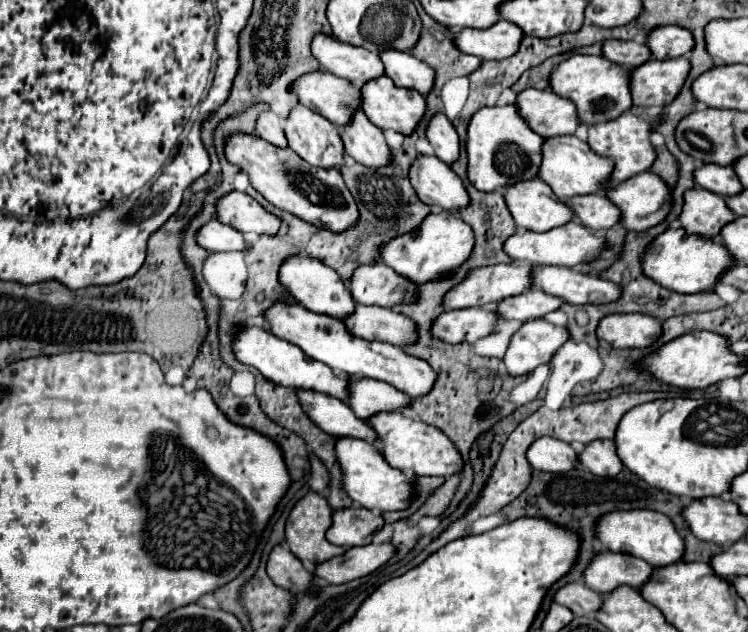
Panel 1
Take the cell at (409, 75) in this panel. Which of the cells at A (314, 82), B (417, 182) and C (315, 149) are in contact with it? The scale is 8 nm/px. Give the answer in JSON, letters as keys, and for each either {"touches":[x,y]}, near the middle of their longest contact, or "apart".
{"A":"apart","B":"apart","C":"apart"}

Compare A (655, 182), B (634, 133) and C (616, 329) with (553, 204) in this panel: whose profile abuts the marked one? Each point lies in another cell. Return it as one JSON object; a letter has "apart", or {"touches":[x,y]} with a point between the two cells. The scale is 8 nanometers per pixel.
{"A":"apart","B":"apart","C":"apart"}

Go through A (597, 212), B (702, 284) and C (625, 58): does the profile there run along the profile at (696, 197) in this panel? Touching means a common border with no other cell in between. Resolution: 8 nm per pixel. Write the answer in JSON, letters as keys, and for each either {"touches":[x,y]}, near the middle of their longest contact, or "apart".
{"A":"apart","B":{"touches":[698,233]},"C":"apart"}

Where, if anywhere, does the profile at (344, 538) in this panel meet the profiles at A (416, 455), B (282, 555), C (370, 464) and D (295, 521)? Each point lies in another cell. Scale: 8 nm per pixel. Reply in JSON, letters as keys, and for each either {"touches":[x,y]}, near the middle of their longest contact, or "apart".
{"A":"apart","B":"apart","C":{"touches":[367,508]},"D":{"touches":[326,532]}}

